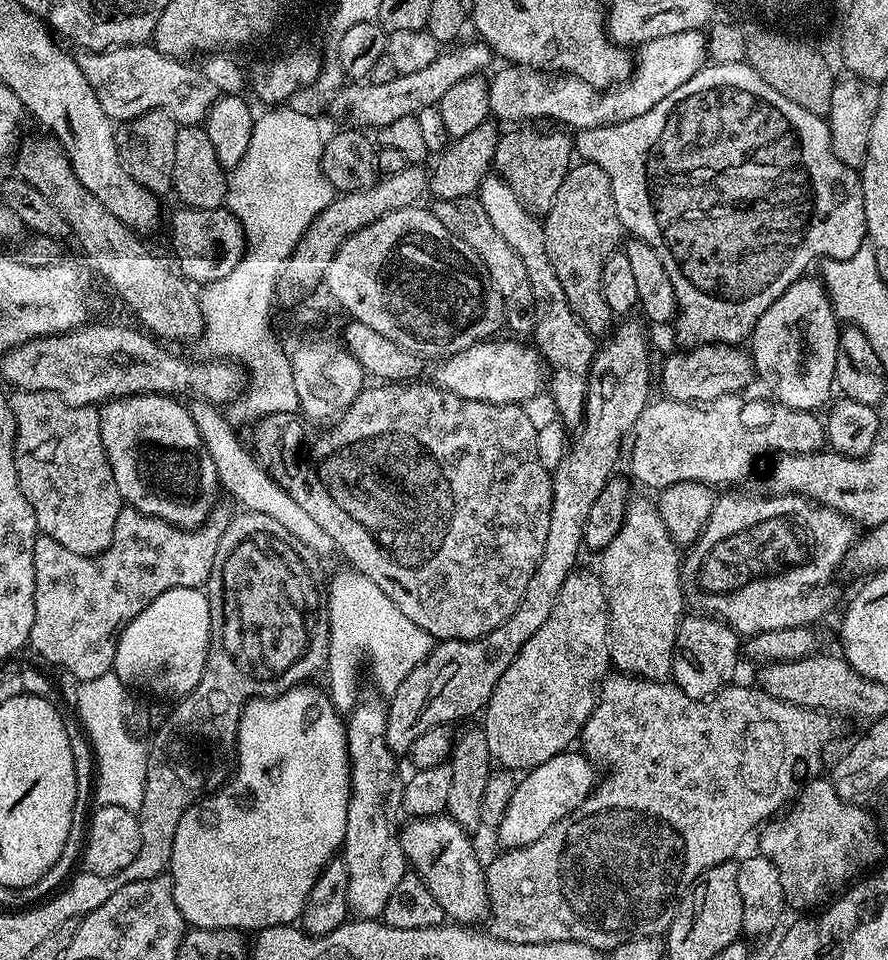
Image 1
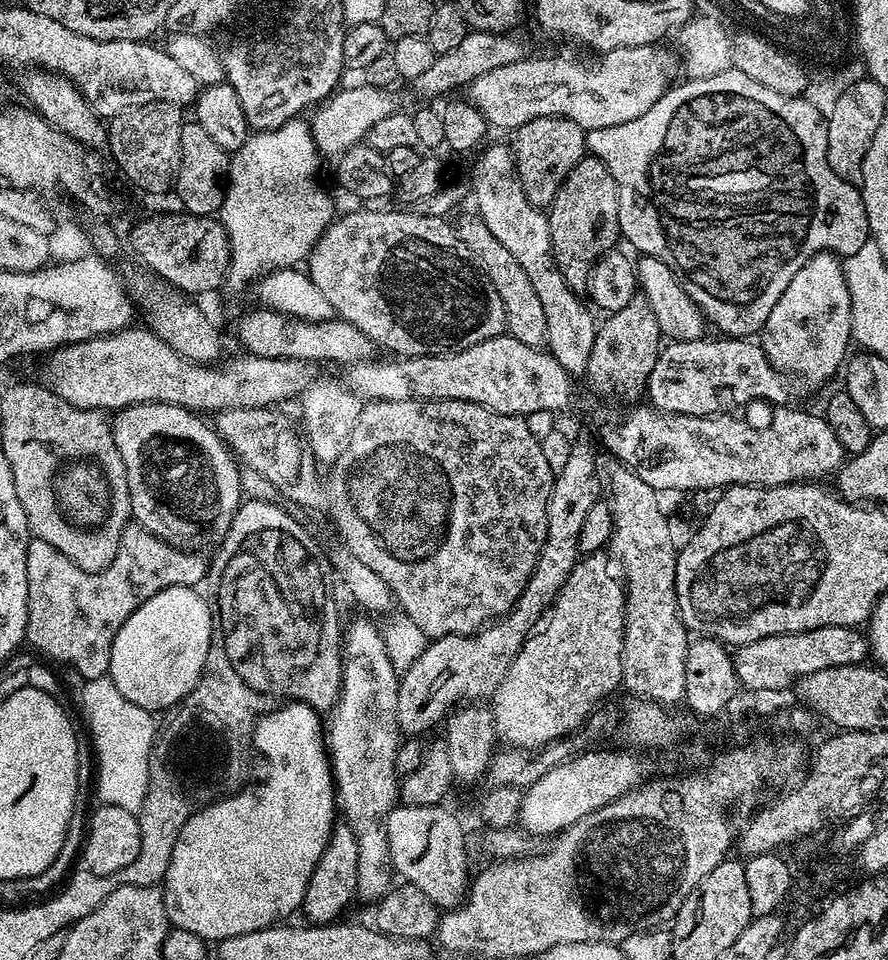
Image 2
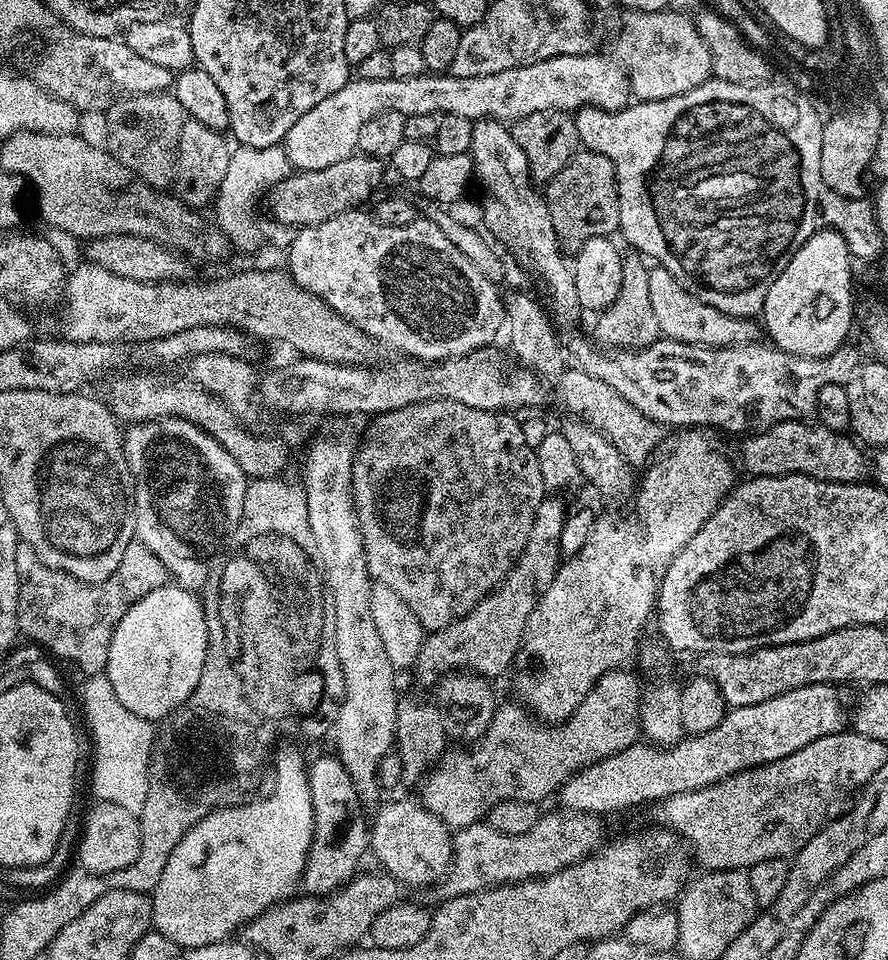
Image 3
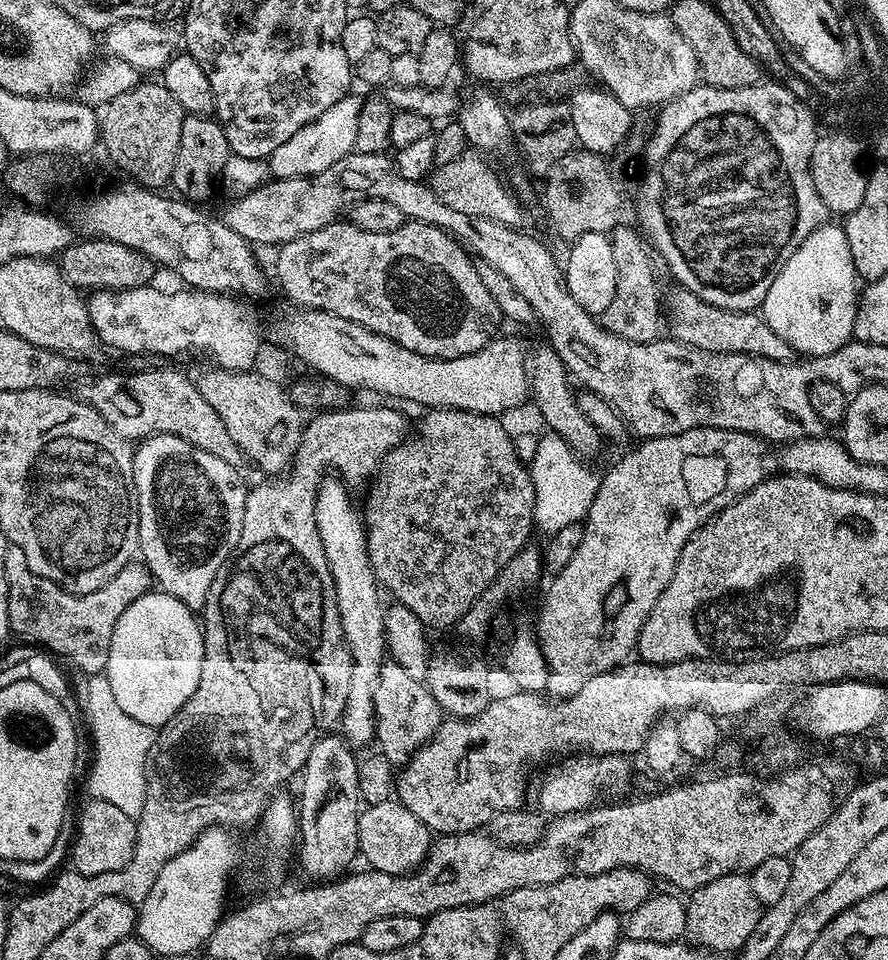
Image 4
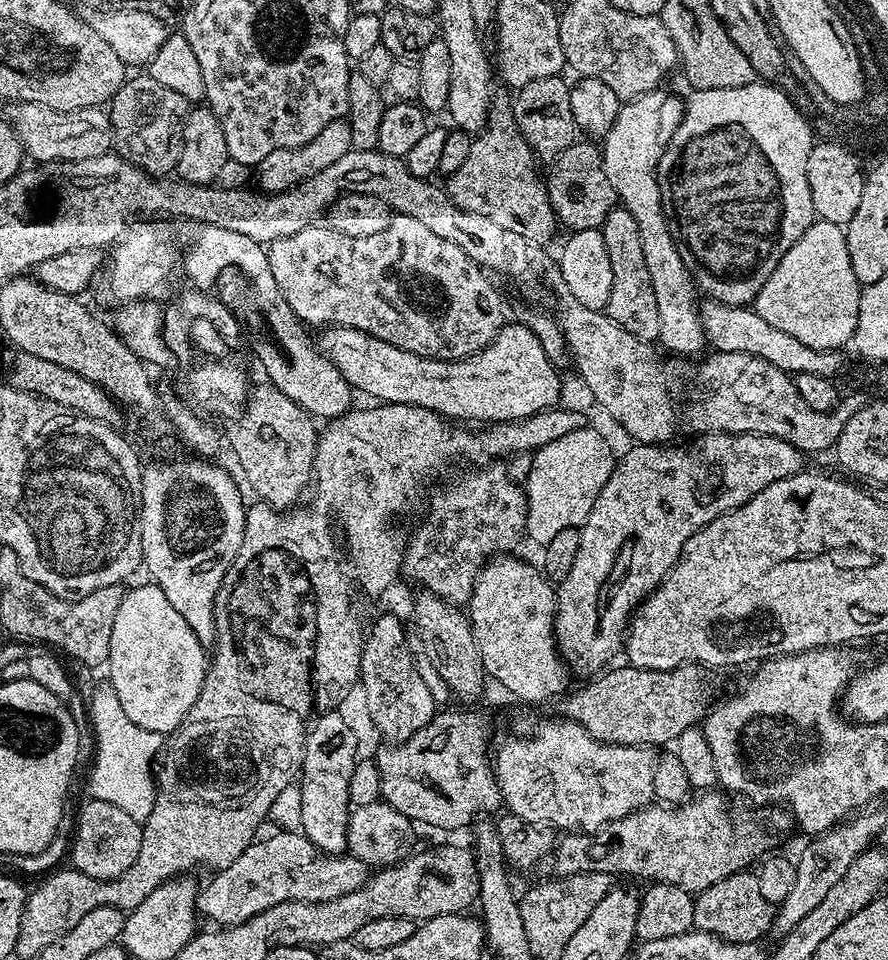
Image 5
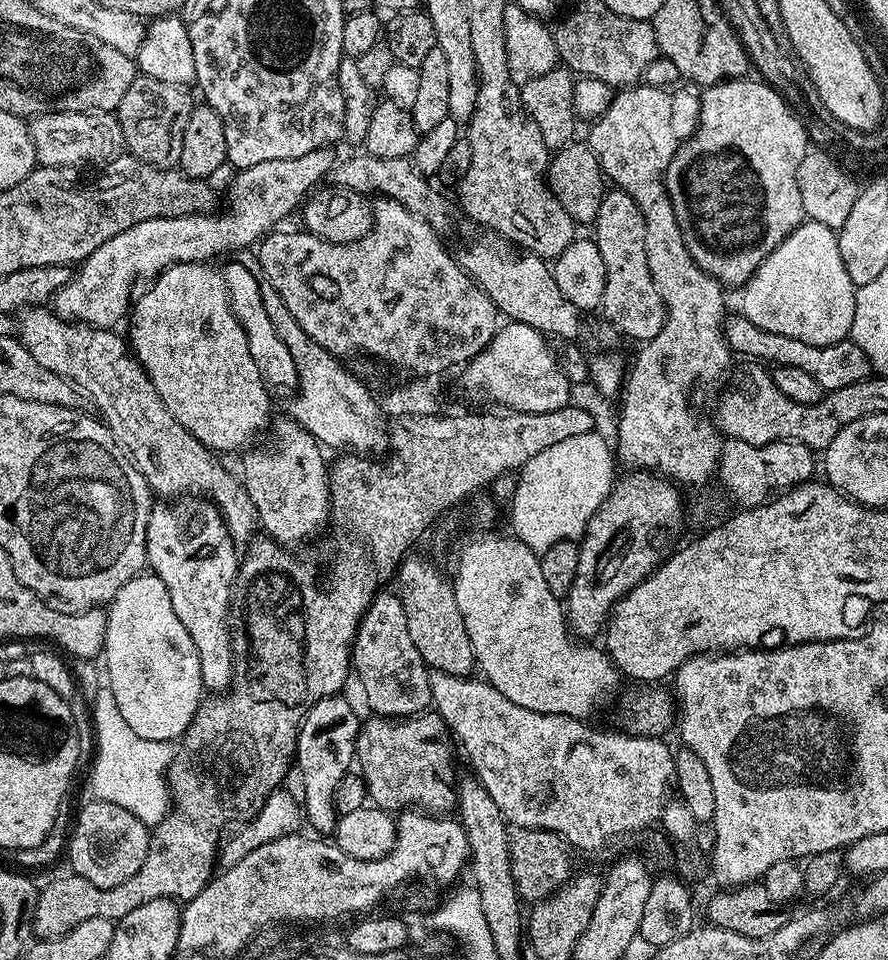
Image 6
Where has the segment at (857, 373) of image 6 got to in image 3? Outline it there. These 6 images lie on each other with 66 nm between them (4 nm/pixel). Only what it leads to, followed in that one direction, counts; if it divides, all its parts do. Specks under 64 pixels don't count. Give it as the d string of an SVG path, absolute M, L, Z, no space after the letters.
M659 266L649 267L650 302L658 321L661 337L677 340L683 344L701 344L704 348L729 348L743 344L755 344L761 339L762 328L755 319L744 316L731 316L714 310L702 298L690 294L670 270Z

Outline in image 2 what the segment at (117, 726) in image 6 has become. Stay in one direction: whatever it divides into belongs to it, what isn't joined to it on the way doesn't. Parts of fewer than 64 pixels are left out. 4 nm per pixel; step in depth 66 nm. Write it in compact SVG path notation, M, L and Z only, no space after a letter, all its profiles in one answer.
M109 675L85 680L80 704L88 715L88 728L92 731L92 744L96 747L96 764L100 767L100 777L96 780L99 803L139 813L148 789L148 763L158 735L157 717L142 706L134 706L134 702L122 698Z

